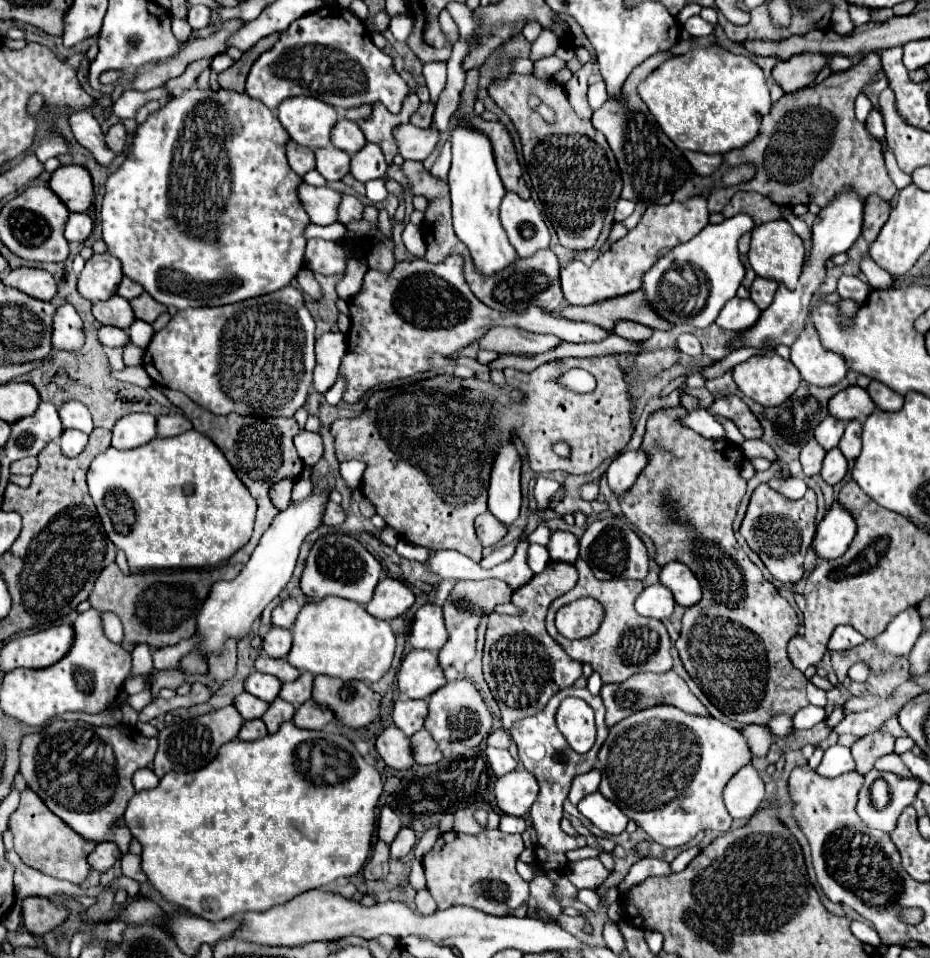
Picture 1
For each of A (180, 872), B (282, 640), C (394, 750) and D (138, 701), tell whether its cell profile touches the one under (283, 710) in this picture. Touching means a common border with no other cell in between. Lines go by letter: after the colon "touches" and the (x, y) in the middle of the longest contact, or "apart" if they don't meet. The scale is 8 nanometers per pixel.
A: touches (279, 727)
B: apart
C: apart
D: apart

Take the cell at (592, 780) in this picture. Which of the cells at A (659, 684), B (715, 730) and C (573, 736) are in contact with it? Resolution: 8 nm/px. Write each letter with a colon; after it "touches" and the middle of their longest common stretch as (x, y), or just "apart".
A: apart
B: touches (600, 778)
C: apart

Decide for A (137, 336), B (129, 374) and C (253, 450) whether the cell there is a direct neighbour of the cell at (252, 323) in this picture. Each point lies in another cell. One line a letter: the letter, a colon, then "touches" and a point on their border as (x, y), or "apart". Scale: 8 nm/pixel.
A: touches (150, 341)
B: touches (147, 373)
C: touches (222, 414)

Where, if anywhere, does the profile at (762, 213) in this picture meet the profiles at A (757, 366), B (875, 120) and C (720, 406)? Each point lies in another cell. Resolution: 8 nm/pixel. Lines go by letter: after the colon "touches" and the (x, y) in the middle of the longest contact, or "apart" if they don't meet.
A: apart
B: apart
C: apart

